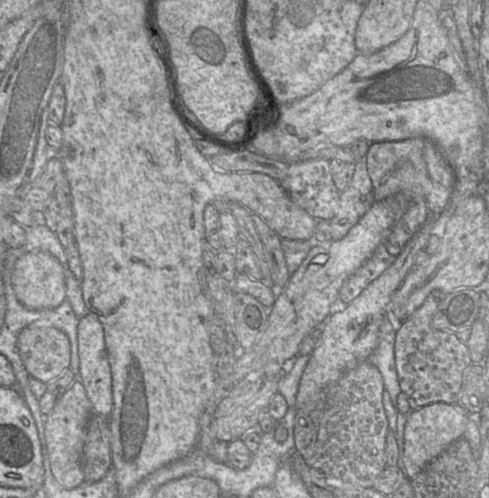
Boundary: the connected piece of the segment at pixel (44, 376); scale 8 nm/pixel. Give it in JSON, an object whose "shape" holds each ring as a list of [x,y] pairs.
{"shape":[[[28,325],[19,333],[17,347],[28,374],[45,384],[69,369],[69,339],[54,327]]]}

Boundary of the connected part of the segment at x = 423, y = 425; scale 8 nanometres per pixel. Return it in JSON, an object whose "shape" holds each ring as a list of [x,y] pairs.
{"shape":[[[432,403],[407,414],[404,431],[404,455],[400,467],[412,480],[436,459],[450,444],[463,438],[470,414],[459,403]]]}

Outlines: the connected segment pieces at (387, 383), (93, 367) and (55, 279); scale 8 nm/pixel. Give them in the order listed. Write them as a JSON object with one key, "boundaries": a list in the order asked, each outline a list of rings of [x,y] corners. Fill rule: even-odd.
{"boundaries":[[[[386,317],[379,329],[379,341],[376,349],[368,358],[383,376],[385,390],[390,394],[397,409],[398,395],[401,393],[395,362],[395,340],[397,331]]],[[[87,313],[79,319],[77,329],[79,355],[78,379],[85,388],[93,411],[96,414],[109,418],[113,410],[112,377],[104,341],[103,326],[94,314]]],[[[33,250],[17,259],[12,272],[12,286],[18,301],[33,310],[54,309],[66,299],[63,266],[46,251]]]]}

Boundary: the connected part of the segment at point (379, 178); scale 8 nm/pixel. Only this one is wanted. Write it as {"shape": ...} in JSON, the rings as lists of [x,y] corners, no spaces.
{"shape":[[[423,138],[370,142],[366,165],[375,201],[388,202],[394,213],[394,224],[385,245],[391,255],[398,256],[423,225],[447,210],[455,184],[454,170],[437,147]]]}

